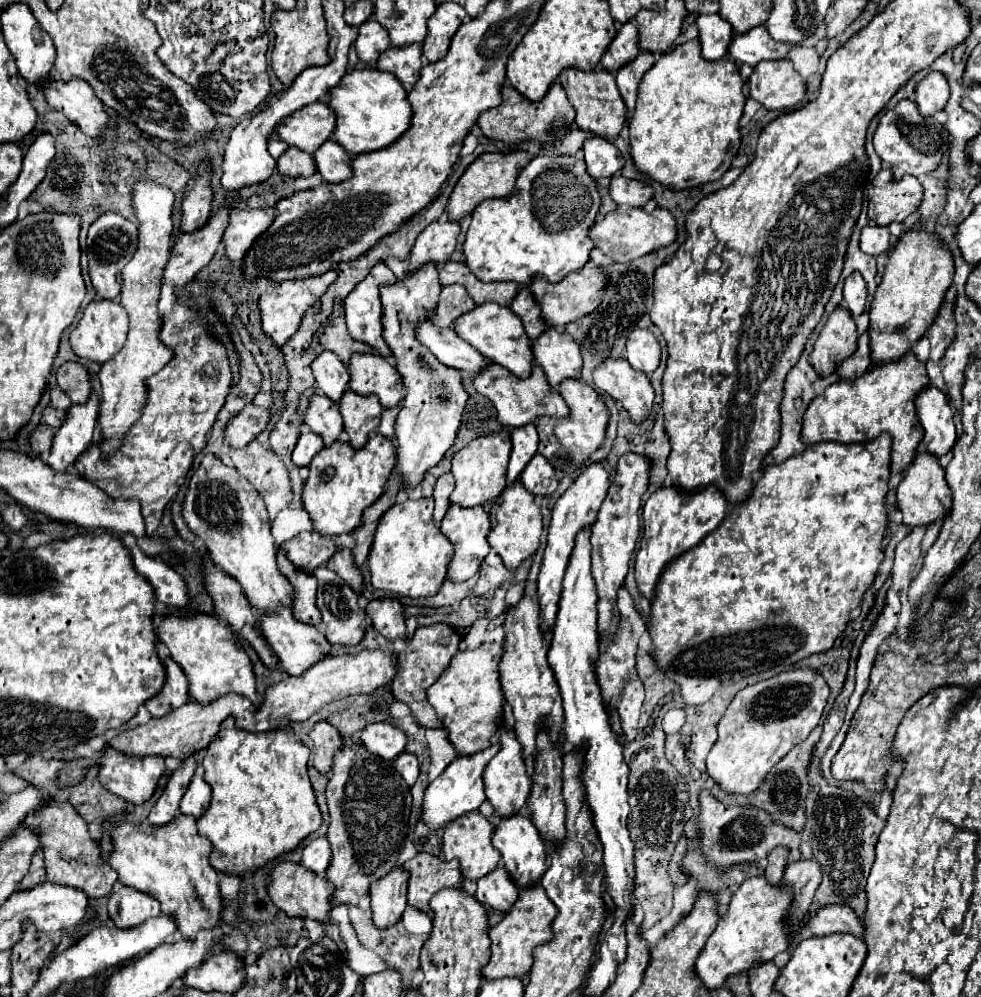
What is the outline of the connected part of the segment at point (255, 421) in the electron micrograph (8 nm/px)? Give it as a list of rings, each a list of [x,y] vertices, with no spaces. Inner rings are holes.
[[[248,405],[238,415],[230,417],[226,425],[226,441],[232,447],[244,447],[250,443],[268,423],[268,409]]]

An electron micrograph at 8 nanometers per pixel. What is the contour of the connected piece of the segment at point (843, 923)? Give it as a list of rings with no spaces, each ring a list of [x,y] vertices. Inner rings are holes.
[[[824,905],[814,915],[810,915],[806,929],[812,935],[828,933],[850,933],[862,937],[862,921],[846,905]]]

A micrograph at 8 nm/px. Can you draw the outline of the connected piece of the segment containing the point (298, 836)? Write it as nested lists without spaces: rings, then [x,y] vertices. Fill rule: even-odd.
[[[228,717],[228,721],[220,725],[216,741],[208,745],[206,757],[202,759],[204,777],[194,775],[180,801],[182,813],[192,817],[202,815],[198,819],[198,833],[208,837],[210,843],[214,845],[214,851],[210,853],[210,865],[216,871],[240,875],[244,869],[262,867],[266,861],[278,857],[280,853],[296,849],[306,835],[310,835],[320,827],[322,817],[306,773],[308,755],[310,749],[294,737],[294,731],[290,727],[274,729],[268,733],[248,733],[244,729],[242,731],[236,729],[232,717]]]

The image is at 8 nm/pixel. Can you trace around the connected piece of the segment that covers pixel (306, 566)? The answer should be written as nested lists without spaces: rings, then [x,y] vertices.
[[[316,531],[300,533],[280,547],[286,551],[286,557],[294,563],[294,567],[306,573],[312,573],[318,565],[326,563],[336,551],[334,539],[330,535],[322,537]]]

